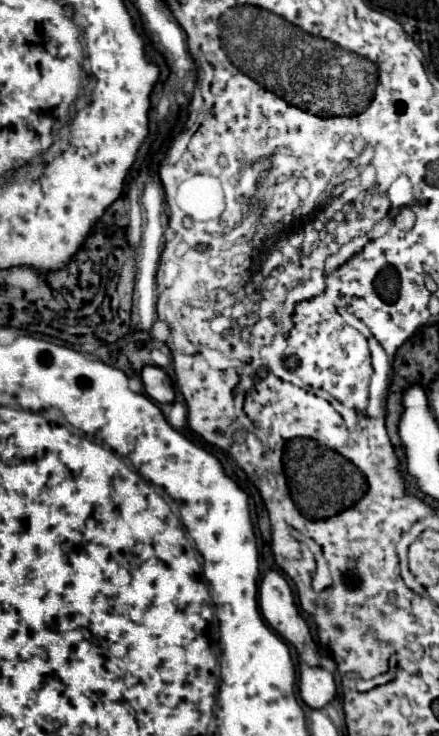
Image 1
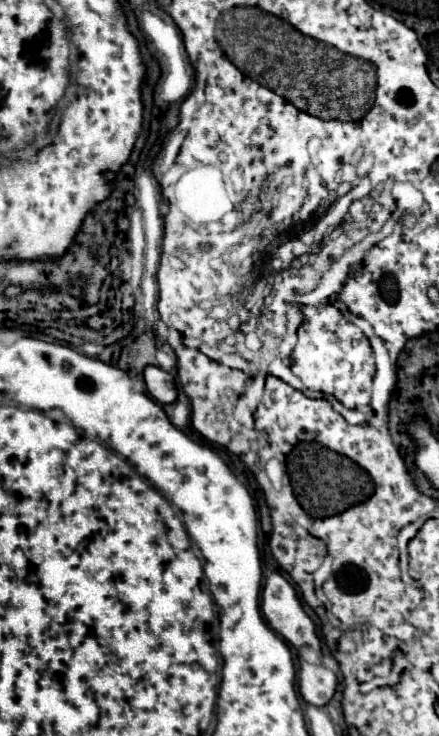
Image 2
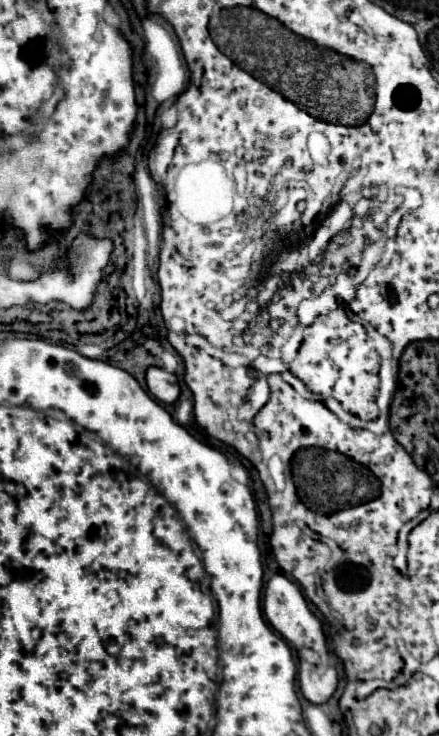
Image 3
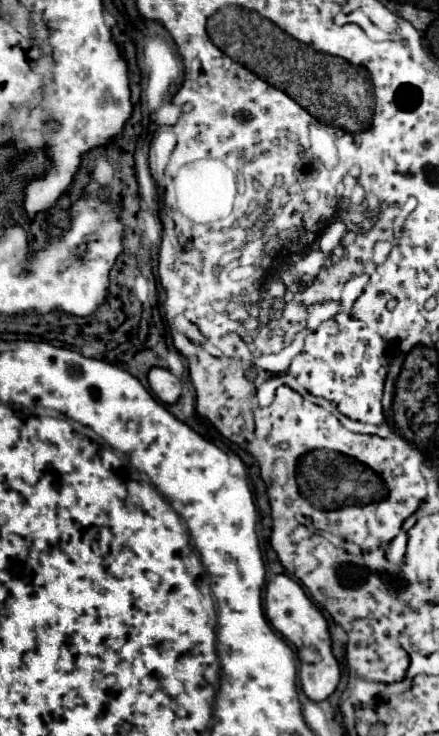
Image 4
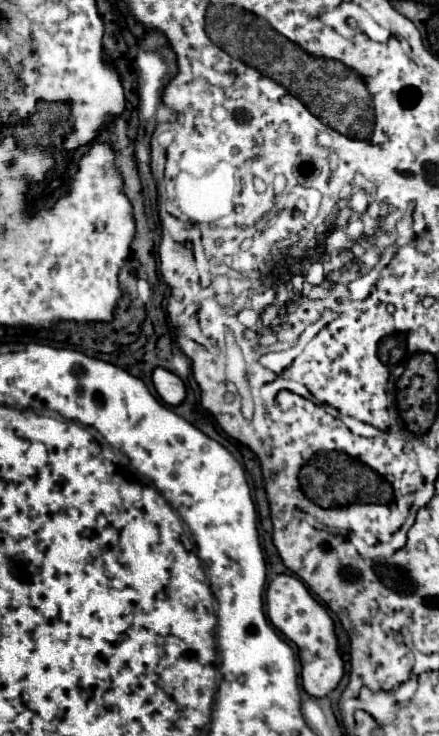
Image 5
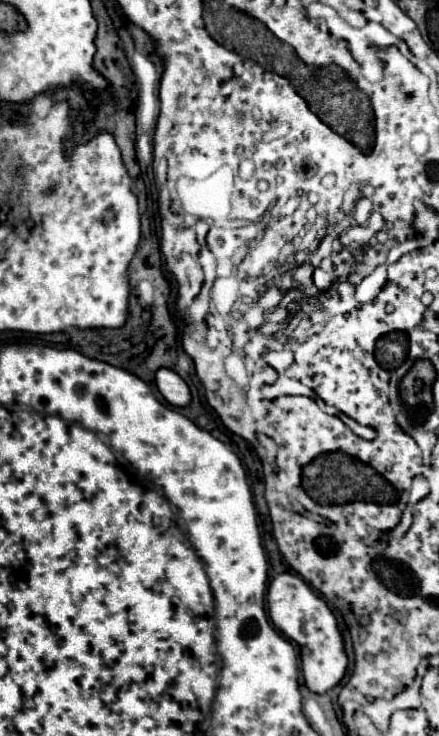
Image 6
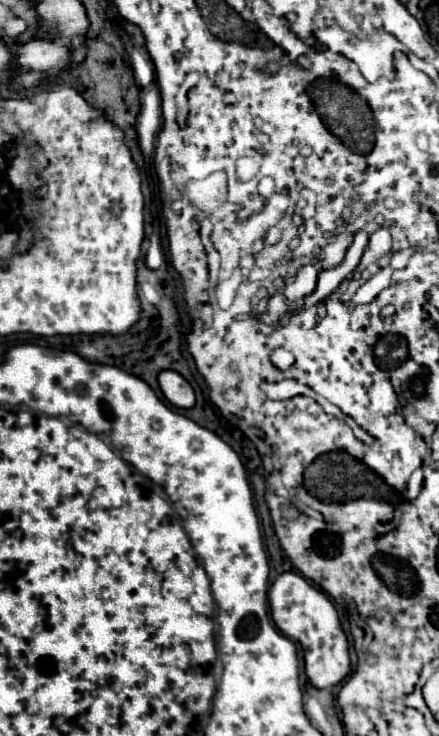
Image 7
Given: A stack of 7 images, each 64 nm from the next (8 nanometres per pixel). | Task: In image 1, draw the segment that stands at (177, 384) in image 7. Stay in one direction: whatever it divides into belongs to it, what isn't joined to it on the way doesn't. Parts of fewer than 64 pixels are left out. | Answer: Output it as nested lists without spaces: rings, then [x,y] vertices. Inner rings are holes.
[[[144,366],[142,370],[142,382],[144,382],[144,390],[146,394],[164,404],[164,402],[172,402],[174,400],[174,386],[170,376],[158,368],[158,366]]]

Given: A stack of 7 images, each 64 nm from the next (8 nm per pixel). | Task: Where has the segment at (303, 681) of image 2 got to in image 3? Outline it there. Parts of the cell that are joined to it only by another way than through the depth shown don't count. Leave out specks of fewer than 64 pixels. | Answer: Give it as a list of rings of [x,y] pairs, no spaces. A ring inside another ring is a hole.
[[[299,665],[298,683],[306,700],[324,704],[338,686],[338,674],[331,666],[321,670],[315,665]]]

